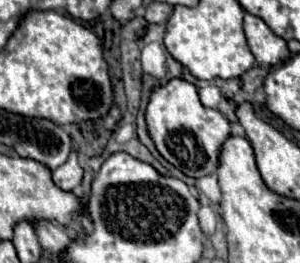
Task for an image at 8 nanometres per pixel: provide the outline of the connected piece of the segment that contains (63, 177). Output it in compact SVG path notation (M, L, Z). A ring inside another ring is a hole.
M71 151L69 159L61 167L53 169L53 181L55 181L57 187L61 187L65 191L73 191L77 185L81 185L83 167L79 165L79 159L77 159L75 151Z

